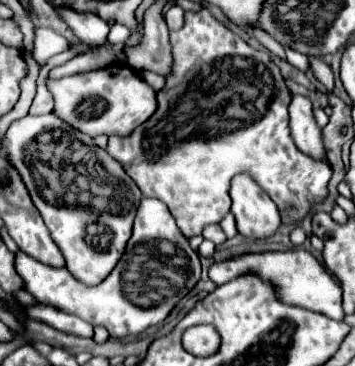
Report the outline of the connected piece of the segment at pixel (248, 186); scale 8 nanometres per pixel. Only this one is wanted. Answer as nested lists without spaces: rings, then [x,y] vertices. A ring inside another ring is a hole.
[[[240,173],[232,179],[230,197],[232,197],[232,213],[236,215],[238,231],[242,235],[246,235],[246,237],[270,237],[280,227],[280,211],[278,211],[276,203],[268,197],[268,193],[248,173]]]

